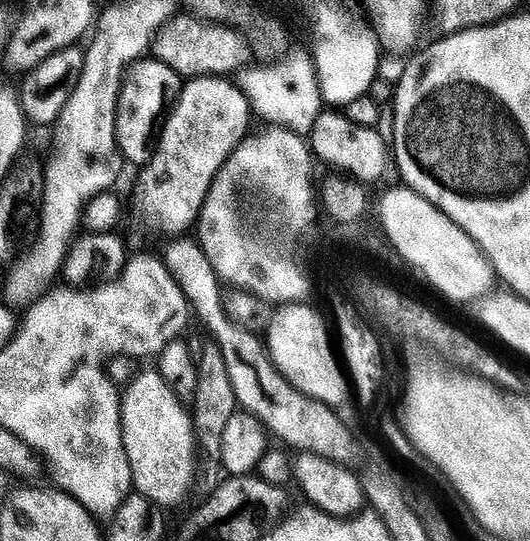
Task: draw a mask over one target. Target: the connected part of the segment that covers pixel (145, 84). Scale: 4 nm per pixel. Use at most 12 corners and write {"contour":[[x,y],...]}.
{"contour":[[139,60],[115,116],[115,139],[138,168],[151,161],[174,71]]}

